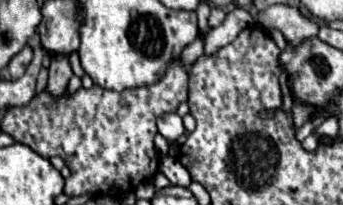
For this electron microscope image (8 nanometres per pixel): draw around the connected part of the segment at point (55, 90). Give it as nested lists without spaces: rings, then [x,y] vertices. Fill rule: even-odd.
[[[54,57],[50,67],[48,67],[46,93],[54,95],[54,97],[64,95],[70,77],[72,77],[72,69],[70,69],[70,63],[68,63],[68,57]]]

